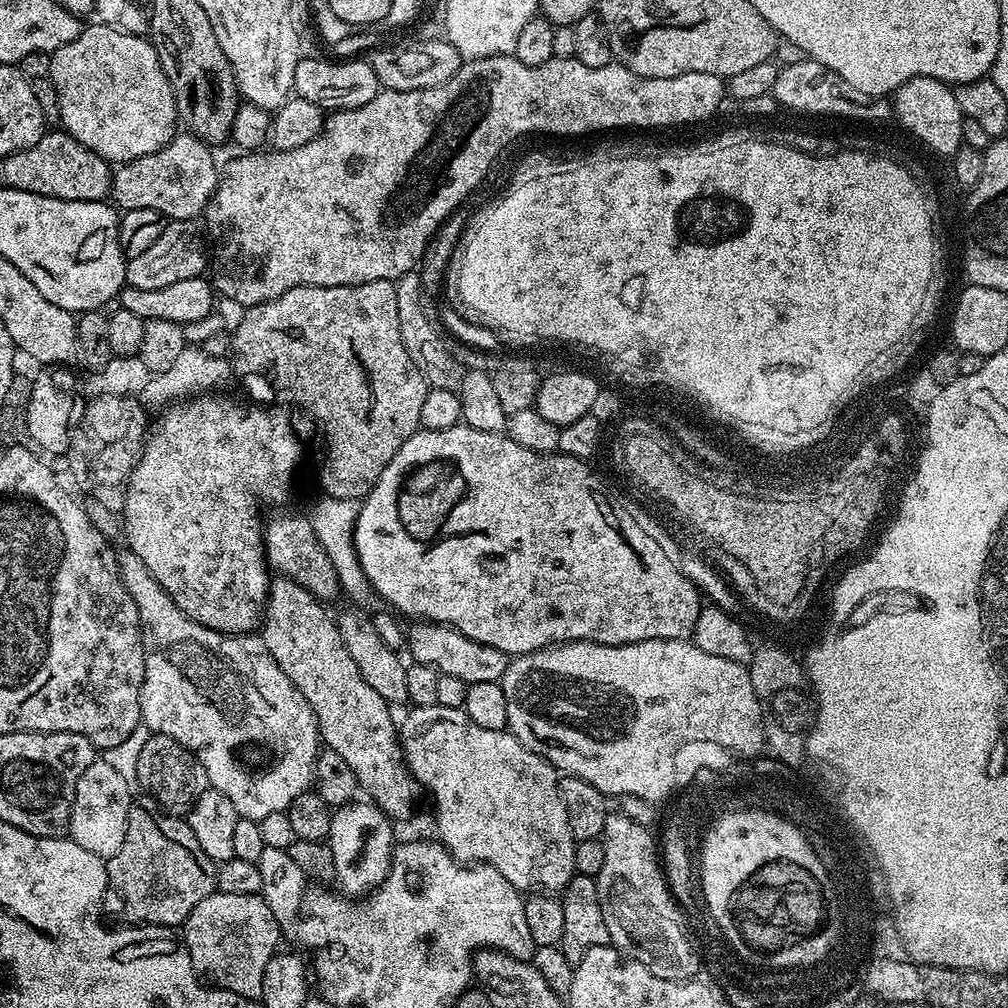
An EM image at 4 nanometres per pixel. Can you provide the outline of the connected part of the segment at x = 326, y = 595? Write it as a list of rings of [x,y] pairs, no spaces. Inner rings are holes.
[[[282,514],[265,523],[262,530],[264,538],[264,555],[269,567],[281,577],[298,582],[310,590],[317,600],[329,602],[340,594],[340,582],[330,556],[322,549],[314,534],[311,519],[296,514]],[[278,571],[278,572],[276,572]]]

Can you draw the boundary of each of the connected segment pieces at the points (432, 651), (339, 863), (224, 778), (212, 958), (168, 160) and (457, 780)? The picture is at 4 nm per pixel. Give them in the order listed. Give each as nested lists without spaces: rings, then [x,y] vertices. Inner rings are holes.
[[[416,622],[406,632],[406,652],[417,664],[425,664],[436,669],[440,674],[450,674],[454,678],[462,678],[464,684],[478,682],[499,682],[506,670],[509,657],[502,650],[494,650],[494,646],[486,646],[482,642],[474,642],[474,638],[466,638],[458,630],[448,624]]]
[[[371,802],[360,803],[344,804],[333,811],[326,841],[334,854],[335,883],[340,883],[339,891],[349,898],[363,897],[383,882],[390,870],[394,847],[390,817]]]
[[[124,550],[124,553],[121,554],[120,564],[118,560],[118,571],[126,590],[130,590],[130,598],[134,598],[134,606],[138,606],[138,614],[142,625],[142,639],[145,650],[144,681],[140,687],[140,719],[143,727],[147,728],[149,733],[174,738],[182,747],[190,749],[198,758],[198,762],[202,762],[202,766],[208,775],[209,785],[217,788],[222,794],[226,794],[226,798],[230,798],[230,802],[234,802],[236,813],[243,819],[259,821],[266,818],[266,814],[287,812],[290,802],[294,802],[294,798],[298,798],[298,794],[309,791],[313,787],[316,758],[322,751],[320,727],[316,725],[316,715],[310,710],[306,698],[302,698],[302,694],[294,686],[294,682],[290,682],[290,678],[286,678],[282,666],[278,666],[278,662],[274,662],[270,650],[266,650],[263,639],[259,635],[215,632],[198,622],[194,622],[172,601],[170,594],[166,594],[166,590],[162,590],[162,586],[158,586],[158,582],[150,574],[150,570],[146,570],[146,566],[142,566],[142,558],[138,558],[138,554],[134,554],[131,550]],[[243,744],[261,744],[262,747],[269,748],[272,751],[273,758],[276,759],[276,769],[273,772],[260,772],[255,776],[254,773],[247,772],[242,765],[236,764],[236,751]]]
[[[212,892],[190,910],[182,931],[182,943],[190,954],[190,962],[209,985],[225,988],[242,998],[260,1000],[266,964],[281,947],[282,932],[282,925],[274,918],[270,906],[266,906],[263,896]]]
[[[177,134],[162,150],[126,161],[112,174],[110,196],[115,207],[124,212],[158,210],[169,221],[195,221],[216,192],[218,164],[216,168],[212,152],[213,149],[198,137]]]
[[[435,703],[421,708],[412,706],[407,711],[408,717],[398,724],[398,748],[416,783],[432,795],[432,804],[436,807],[435,835],[444,849],[462,864],[494,866],[506,882],[524,894],[533,890],[556,894],[565,888],[577,875],[574,866],[576,841],[572,839],[566,806],[562,806],[556,769],[522,746],[511,732],[478,726],[463,708]]]

